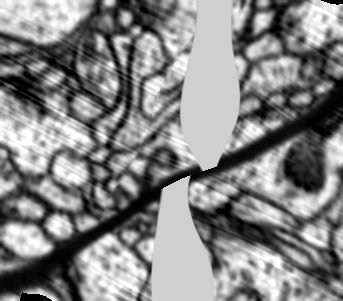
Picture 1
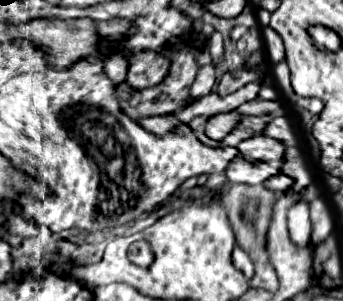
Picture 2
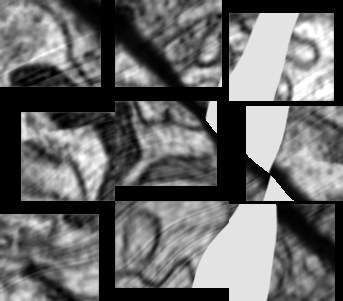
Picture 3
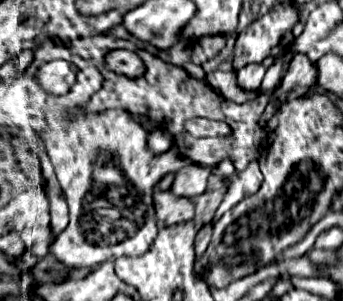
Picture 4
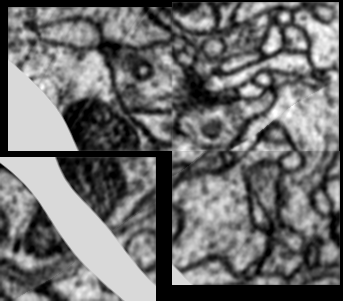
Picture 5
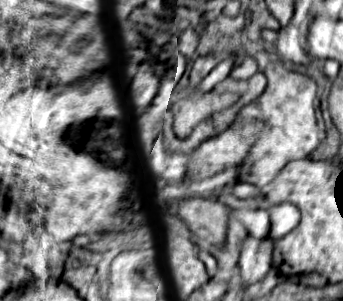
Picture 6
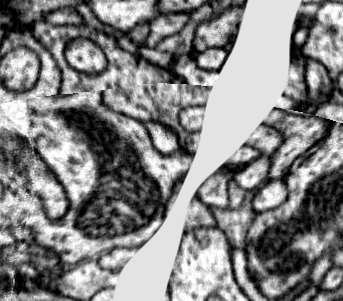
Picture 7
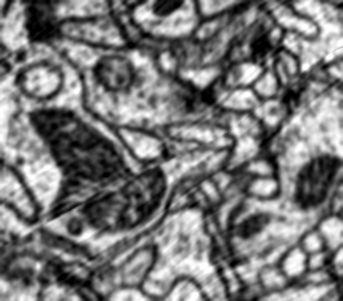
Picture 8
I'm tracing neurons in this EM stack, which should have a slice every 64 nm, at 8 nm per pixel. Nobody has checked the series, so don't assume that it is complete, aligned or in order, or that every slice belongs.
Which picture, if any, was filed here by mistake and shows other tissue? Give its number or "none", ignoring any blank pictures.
1

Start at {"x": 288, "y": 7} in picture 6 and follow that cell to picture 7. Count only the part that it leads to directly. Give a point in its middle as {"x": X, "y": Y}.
{"x": 319, "y": 83}

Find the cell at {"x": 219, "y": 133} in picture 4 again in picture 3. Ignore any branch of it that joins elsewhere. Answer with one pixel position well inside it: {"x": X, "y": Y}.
{"x": 326, "y": 179}

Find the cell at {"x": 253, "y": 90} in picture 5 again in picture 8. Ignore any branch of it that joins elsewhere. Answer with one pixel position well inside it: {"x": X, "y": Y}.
{"x": 240, "y": 100}

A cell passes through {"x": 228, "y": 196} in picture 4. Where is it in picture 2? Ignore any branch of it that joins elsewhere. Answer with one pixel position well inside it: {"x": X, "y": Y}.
{"x": 280, "y": 183}

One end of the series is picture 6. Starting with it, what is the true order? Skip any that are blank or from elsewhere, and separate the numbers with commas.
6, 2, 5, 3, 8, 7, 4

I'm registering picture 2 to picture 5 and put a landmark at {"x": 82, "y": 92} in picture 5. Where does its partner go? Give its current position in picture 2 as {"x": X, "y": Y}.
{"x": 75, "y": 94}

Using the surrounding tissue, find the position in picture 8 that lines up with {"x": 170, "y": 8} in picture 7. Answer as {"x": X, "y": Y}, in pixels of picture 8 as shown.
{"x": 202, "y": 20}

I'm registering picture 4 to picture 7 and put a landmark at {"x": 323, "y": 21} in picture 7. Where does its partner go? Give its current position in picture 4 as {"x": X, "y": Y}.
{"x": 317, "y": 15}

